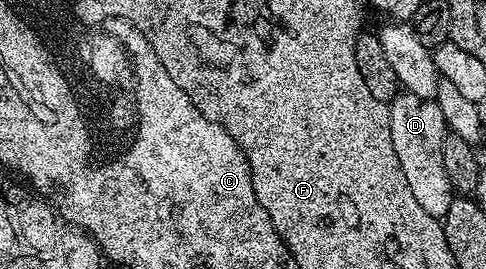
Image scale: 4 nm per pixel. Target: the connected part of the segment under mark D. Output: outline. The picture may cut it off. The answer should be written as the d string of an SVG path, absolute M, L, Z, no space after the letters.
M398 93L394 100L389 100L388 106L392 149L396 149L396 157L400 157L400 169L404 169L404 181L408 181L412 197L416 197L416 202L420 209L424 209L424 213L435 217L446 215L456 192L448 181L448 173L444 173L442 146L448 132L444 113L440 113L440 105L434 99Z

